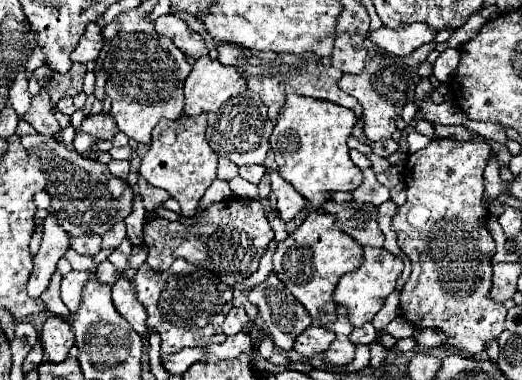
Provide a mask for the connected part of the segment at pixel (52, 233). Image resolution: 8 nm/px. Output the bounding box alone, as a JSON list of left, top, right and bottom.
[27,213,69,297]

